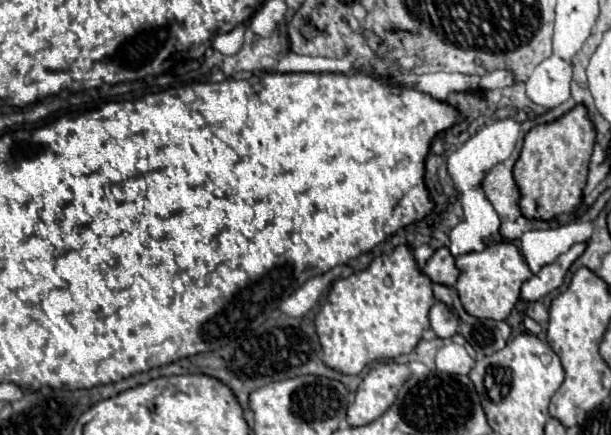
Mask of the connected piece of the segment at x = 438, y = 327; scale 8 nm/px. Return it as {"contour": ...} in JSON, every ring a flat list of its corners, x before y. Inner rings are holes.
{"contour":[[436,302,430,308,430,326,438,338,450,338,458,332,458,318,442,302]]}

